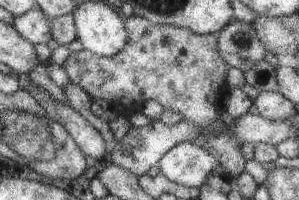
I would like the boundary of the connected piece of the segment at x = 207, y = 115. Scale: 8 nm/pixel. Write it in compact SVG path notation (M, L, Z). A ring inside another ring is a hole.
M139 16L124 18L125 29L127 30L127 43L125 47L111 55L103 57L95 55L89 50L71 52L61 67L65 69L65 75L72 84L78 85L92 99L105 99L113 108L129 109L131 105L141 107L147 100L157 101L165 112L178 116L178 120L189 121L195 127L199 127L203 133L207 133L207 139L203 141L203 149L211 153L219 165L225 169L224 173L230 175L229 181L233 180L243 172L245 157L241 153L241 145L237 139L233 139L225 124L219 120L217 115L221 109L221 98L225 92L226 63L221 59L217 47L216 34L196 34L187 28L154 24Z

